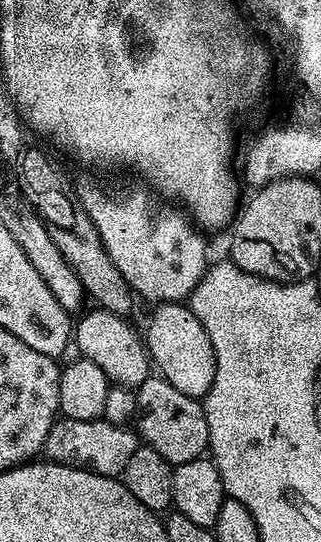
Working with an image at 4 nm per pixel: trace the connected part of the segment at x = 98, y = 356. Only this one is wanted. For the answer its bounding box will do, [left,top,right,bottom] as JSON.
[72,307,152,390]

